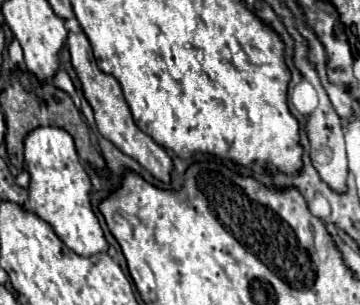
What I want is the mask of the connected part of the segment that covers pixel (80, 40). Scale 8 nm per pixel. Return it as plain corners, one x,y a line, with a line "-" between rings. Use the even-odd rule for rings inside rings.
70,33
68,35
68,49
70,49
70,55
72,55
72,65
78,73
78,79
82,83
82,89
84,89
84,97
88,99
88,103
92,105
94,109
94,115
96,115
96,125
98,125
98,131
102,133
102,137
106,137
108,141
112,141
122,153
126,153
128,157
136,159
146,171
150,171
158,181
162,183
170,183
170,177
172,177
172,157
160,147
156,145
146,133
142,133
134,119
132,119
132,113
124,101
124,95
122,95
122,87
120,83
116,81
116,77
104,73
98,65
96,65
96,59
92,55
92,47
90,47
90,41
84,33

